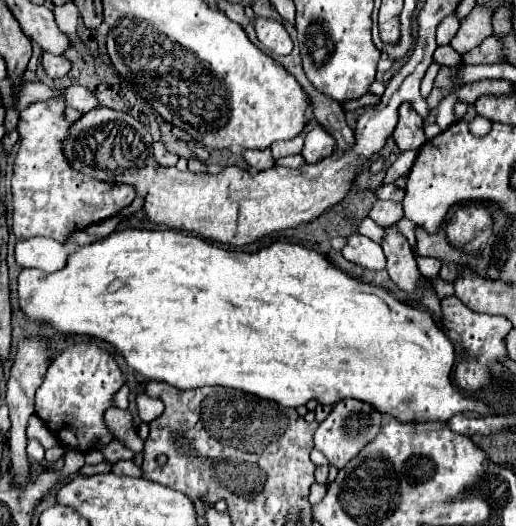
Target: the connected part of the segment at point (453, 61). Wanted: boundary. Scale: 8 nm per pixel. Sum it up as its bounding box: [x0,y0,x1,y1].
[433,45,462,68]

